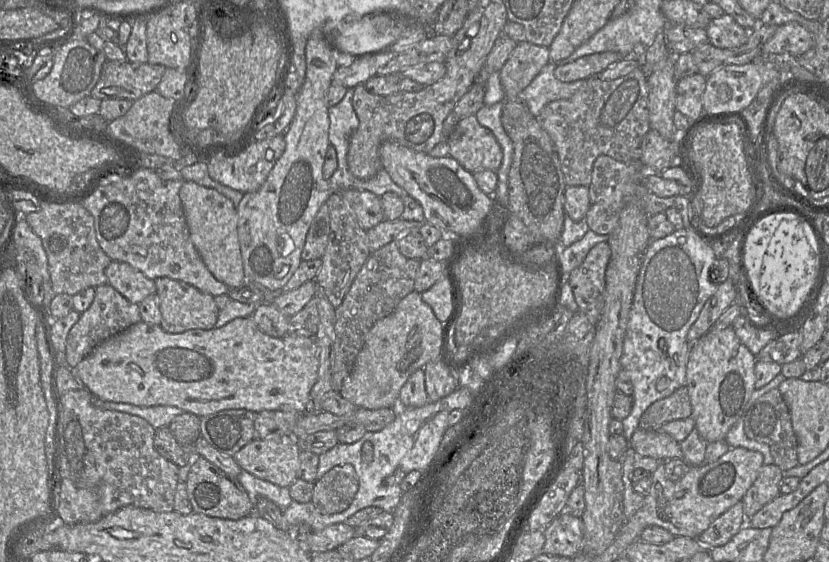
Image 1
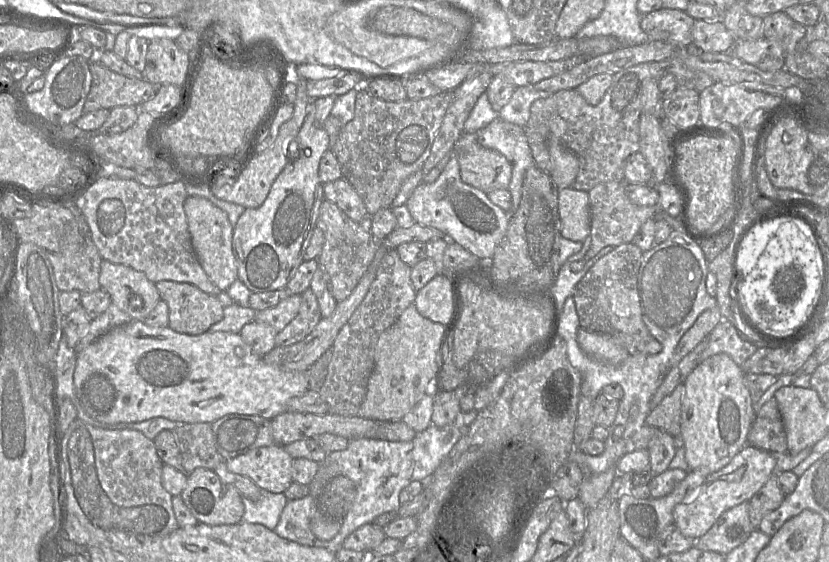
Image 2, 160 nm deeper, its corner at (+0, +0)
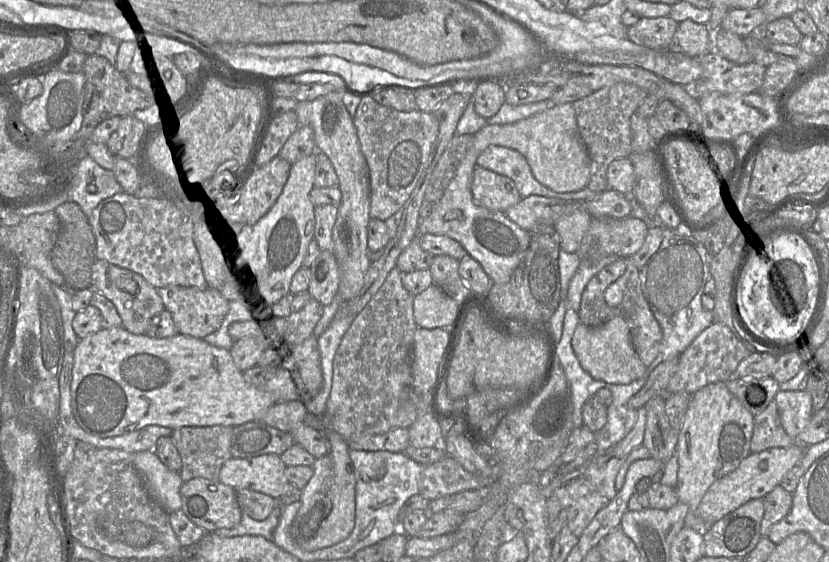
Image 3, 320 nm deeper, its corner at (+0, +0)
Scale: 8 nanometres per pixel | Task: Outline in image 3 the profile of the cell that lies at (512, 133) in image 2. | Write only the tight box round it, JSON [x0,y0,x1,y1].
[476,146,601,202]

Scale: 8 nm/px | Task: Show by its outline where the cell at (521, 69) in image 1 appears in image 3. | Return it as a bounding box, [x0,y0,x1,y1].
[457,80,506,119]

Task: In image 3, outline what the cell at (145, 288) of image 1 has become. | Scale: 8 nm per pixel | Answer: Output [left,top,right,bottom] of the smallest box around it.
[92,259,165,334]

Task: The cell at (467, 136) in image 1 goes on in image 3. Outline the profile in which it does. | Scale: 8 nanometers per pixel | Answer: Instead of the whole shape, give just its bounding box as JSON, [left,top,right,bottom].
[471,166,521,212]

